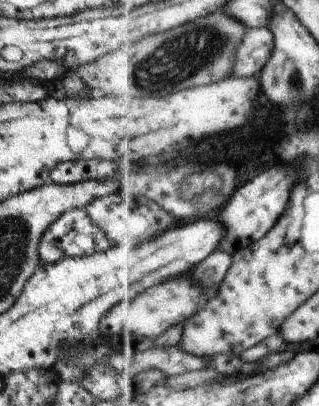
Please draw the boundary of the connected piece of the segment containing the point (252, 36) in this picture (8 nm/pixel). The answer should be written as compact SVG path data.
M250 28L250 34L246 32L238 52L236 52L236 64L232 70L232 77L257 77L262 73L264 66L268 64L272 52L274 52L274 34L268 28Z

